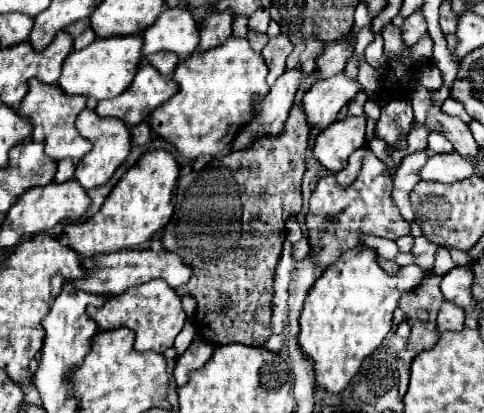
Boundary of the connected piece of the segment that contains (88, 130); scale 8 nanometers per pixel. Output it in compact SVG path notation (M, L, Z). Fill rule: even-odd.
M83 109L77 117L77 129L79 133L91 141L93 149L91 153L87 153L79 163L77 163L77 169L75 169L75 181L79 181L83 185L83 189L93 189L93 187L99 187L99 185L105 185L111 175L115 173L115 169L125 161L125 157L129 155L129 149L131 149L131 135L129 135L129 127L125 123L121 123L119 119L113 119L113 117L97 117L95 111L91 109Z

